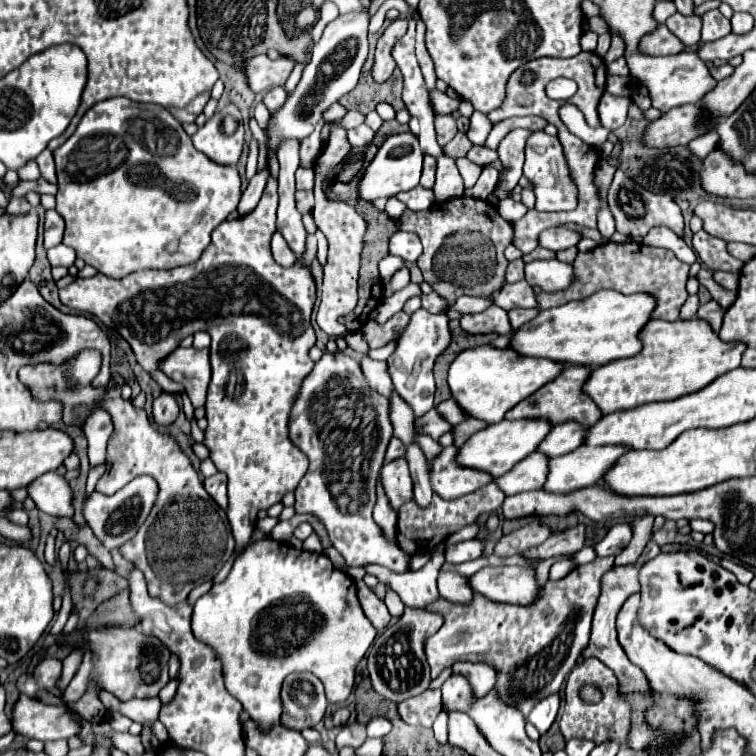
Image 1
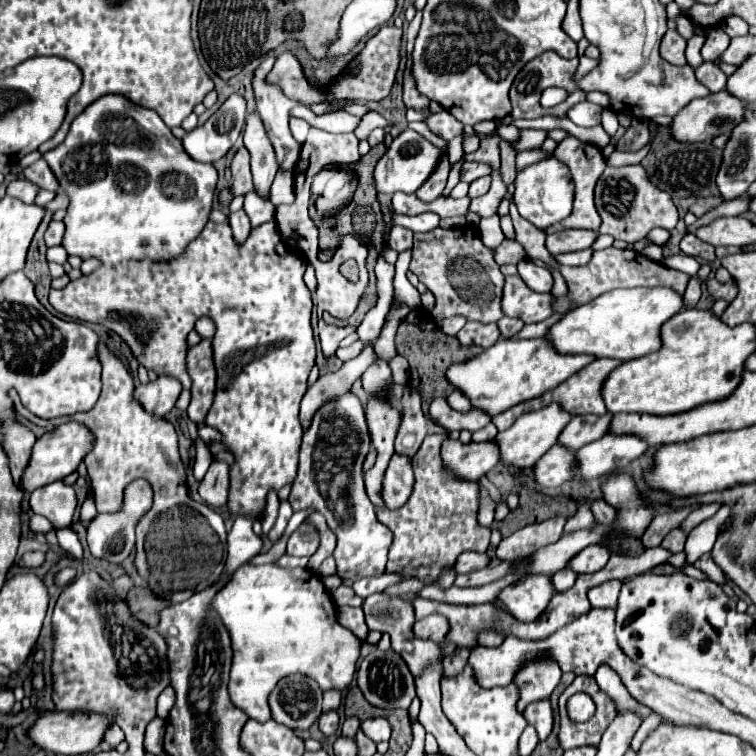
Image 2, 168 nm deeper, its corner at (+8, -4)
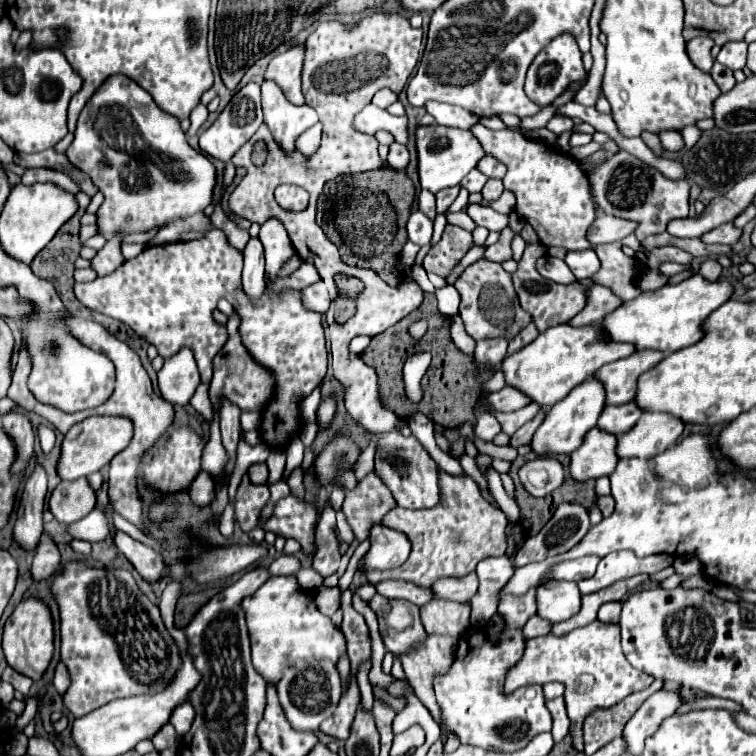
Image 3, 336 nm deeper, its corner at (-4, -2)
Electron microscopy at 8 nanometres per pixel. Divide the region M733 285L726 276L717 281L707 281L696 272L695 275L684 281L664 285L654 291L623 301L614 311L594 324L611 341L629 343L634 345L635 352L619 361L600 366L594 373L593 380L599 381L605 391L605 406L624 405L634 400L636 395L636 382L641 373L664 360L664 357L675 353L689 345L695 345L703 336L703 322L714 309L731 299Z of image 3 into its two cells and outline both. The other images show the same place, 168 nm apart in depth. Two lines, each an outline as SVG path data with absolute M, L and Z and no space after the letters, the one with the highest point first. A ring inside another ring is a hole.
M696 272L678 284L667 284L654 291L643 292L636 299L623 301L594 325L611 341L632 344L637 351L660 351L667 356L700 341L704 319L714 309L729 301L732 294L733 285L728 282L726 276L711 282Z
M635 350L628 357L600 366L598 372L594 373L593 380L603 385L605 406L624 405L634 400L640 374L655 368L664 357L664 353L656 350Z

